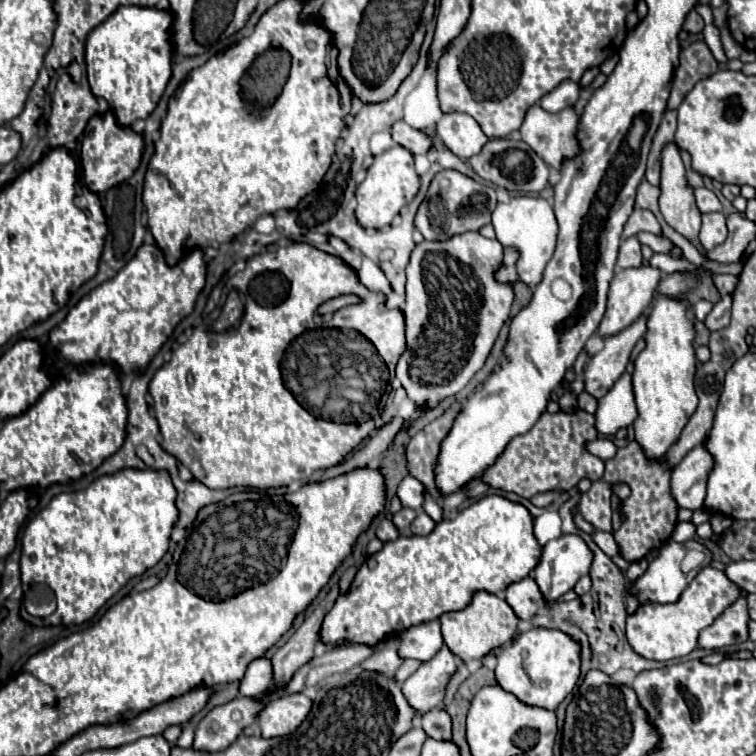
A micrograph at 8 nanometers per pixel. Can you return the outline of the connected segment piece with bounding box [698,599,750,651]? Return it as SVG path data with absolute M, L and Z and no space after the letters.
M738 599L738 603L730 605L708 629L700 631L698 645L710 651L718 651L728 645L736 645L742 641L748 641L748 611L744 599Z

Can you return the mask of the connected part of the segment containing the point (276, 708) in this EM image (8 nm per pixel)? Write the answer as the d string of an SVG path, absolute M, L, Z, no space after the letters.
M292 693L284 695L282 699L270 701L258 715L260 731L264 739L270 737L282 737L298 729L302 719L310 711L310 699L304 697L302 693Z

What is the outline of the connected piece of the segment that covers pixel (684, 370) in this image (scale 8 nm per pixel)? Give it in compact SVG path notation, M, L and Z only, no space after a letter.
M668 297L654 299L648 313L648 333L646 349L634 361L634 395L638 405L638 419L634 421L634 439L640 445L646 459L664 463L670 447L680 439L682 429L694 415L698 397L694 391L694 329L692 321L686 319L686 301L676 301Z

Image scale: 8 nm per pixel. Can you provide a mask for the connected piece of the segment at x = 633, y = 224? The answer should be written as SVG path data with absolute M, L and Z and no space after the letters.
M634 209L632 211L632 217L624 225L622 241L626 241L628 237L636 237L640 231L648 231L648 233L654 233L658 237L664 235L660 221L656 219L656 215L650 209Z

